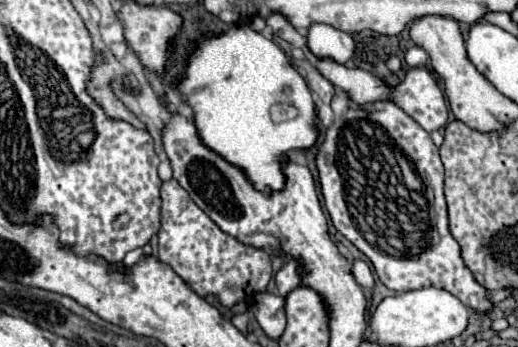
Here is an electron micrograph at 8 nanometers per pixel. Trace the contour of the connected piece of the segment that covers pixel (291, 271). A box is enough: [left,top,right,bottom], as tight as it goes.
[275,261,301,297]

